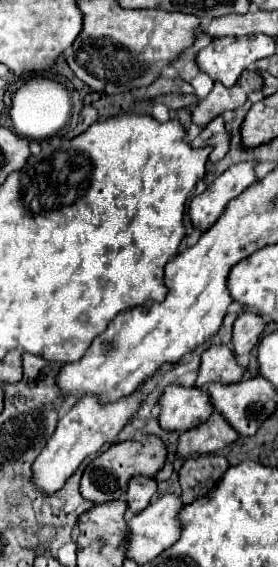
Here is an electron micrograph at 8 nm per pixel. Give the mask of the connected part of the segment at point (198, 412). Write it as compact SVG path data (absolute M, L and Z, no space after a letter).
M177 384L167 386L159 404L159 422L165 430L185 432L199 426L213 414L209 392L201 388L185 388Z

